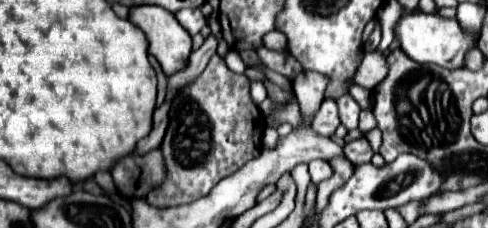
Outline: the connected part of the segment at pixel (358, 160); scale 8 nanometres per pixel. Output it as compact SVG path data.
M364 136L358 138L358 140L348 142L348 144L344 146L344 154L346 154L346 158L348 158L354 166L364 164L364 162L370 162L372 156L374 156L374 152L372 152L372 148L370 148L370 144L368 144L368 140L366 140Z

